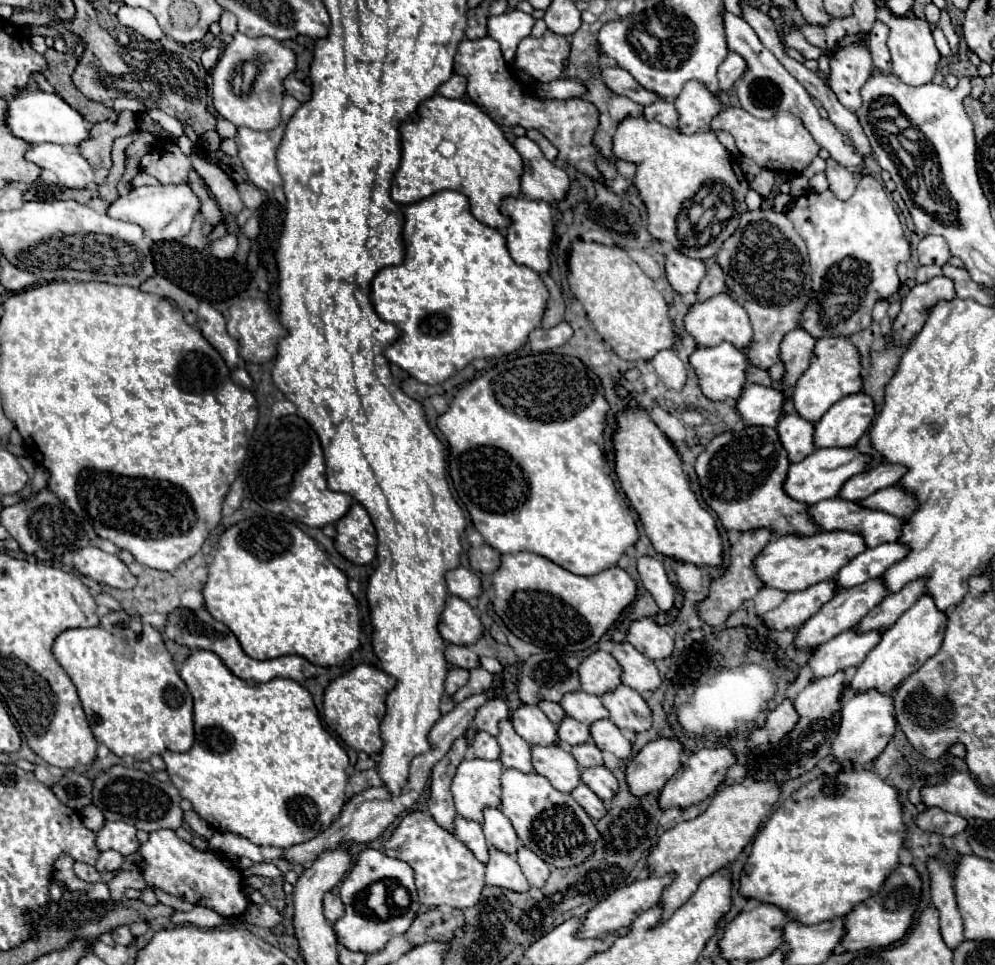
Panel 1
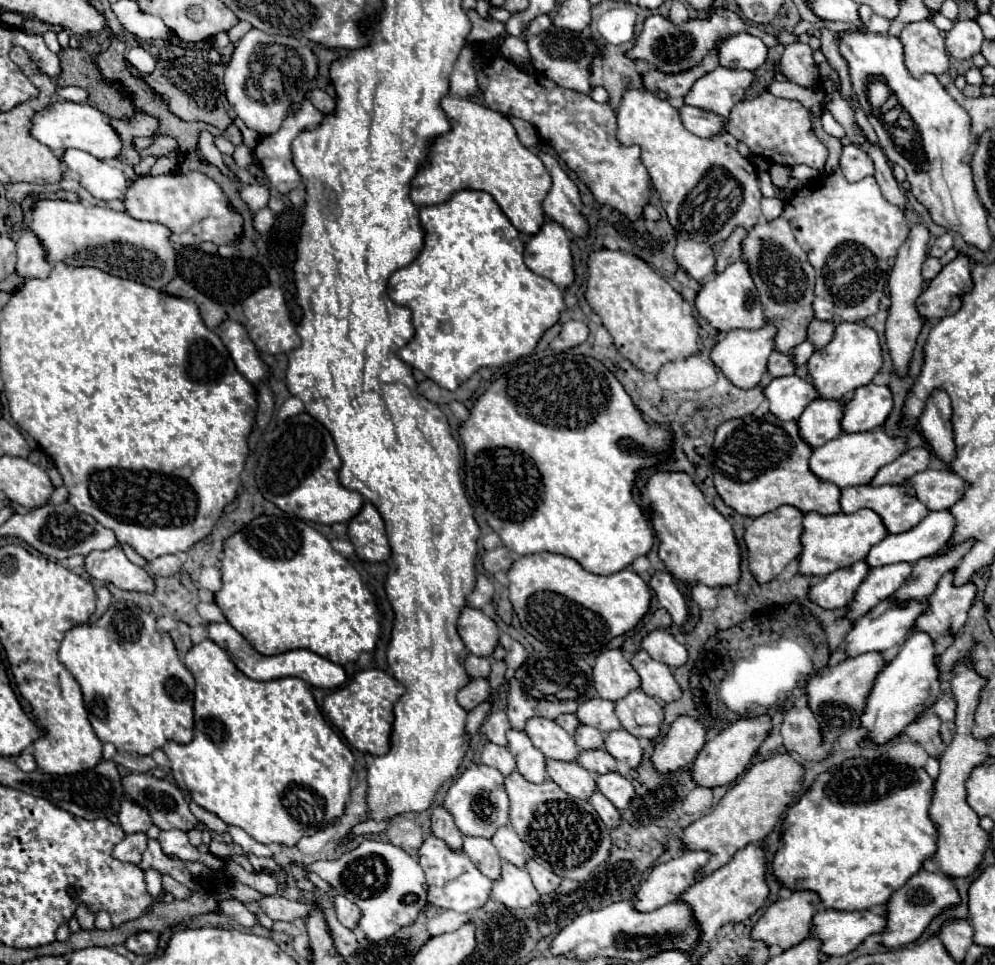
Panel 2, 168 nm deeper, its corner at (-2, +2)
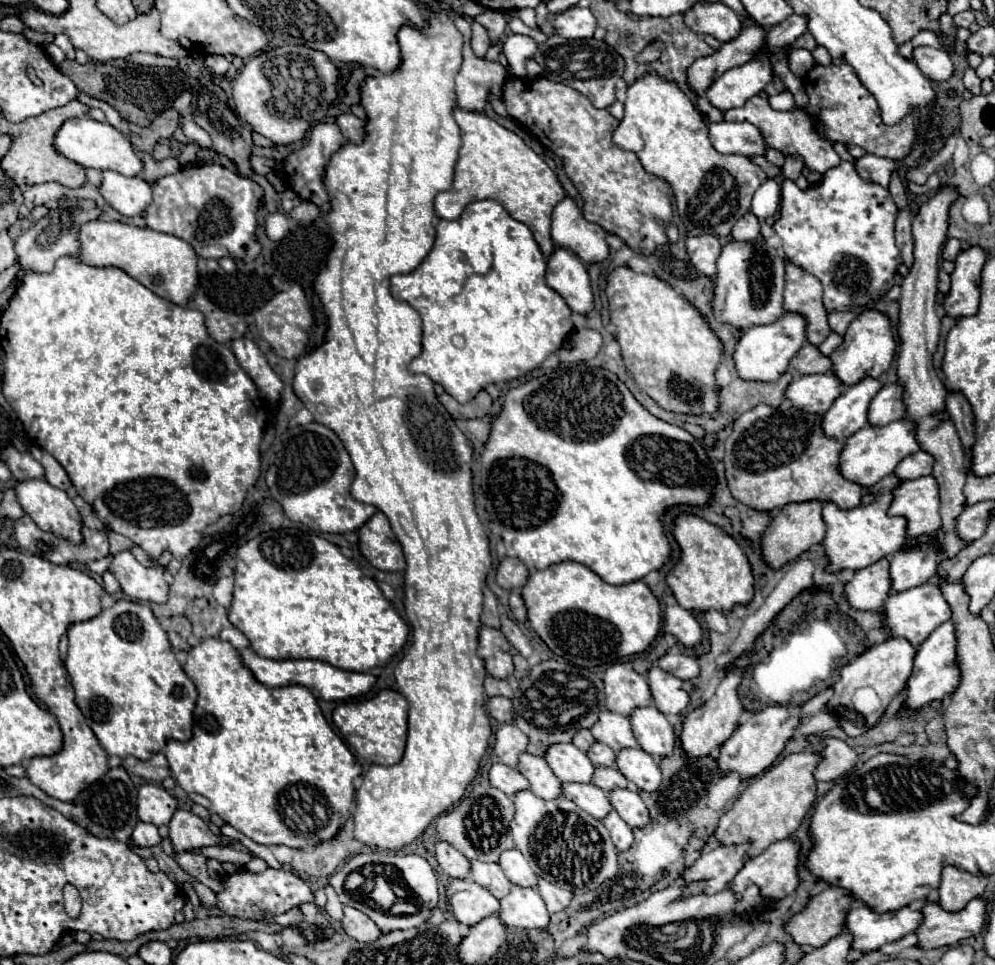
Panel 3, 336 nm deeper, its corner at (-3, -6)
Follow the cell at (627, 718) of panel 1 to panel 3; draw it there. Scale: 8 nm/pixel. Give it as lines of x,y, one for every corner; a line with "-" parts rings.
654,705
636,707
630,715
630,723
638,745
646,753
660,755
660,757
672,753
676,741
674,729

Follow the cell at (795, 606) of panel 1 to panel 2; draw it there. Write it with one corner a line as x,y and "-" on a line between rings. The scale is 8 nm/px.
857,561
851,567
829,573
823,581
811,585
809,597
825,609
843,609
853,601
853,593
863,583
871,567
867,561

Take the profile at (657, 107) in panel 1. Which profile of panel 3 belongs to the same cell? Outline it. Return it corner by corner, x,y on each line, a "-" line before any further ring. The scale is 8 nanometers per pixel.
708,123
708,137
718,153
764,155
764,141
760,131
750,123

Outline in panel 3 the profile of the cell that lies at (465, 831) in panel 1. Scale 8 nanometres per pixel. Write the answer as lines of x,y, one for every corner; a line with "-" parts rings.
472,861
470,869
470,879
488,889
496,899
502,899
510,891
510,879
504,875
498,863
482,863
482,861

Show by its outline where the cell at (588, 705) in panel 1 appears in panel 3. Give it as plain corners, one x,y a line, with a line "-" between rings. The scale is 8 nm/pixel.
602,711
598,721
590,727
590,733
594,735
596,741
602,741
604,745
612,747
614,751
620,751
624,747
638,747
632,735
628,717
612,713
612,711

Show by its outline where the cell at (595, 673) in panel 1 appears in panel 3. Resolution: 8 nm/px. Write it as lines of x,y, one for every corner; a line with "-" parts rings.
614,663
604,673
606,707
612,713
630,715
638,705
650,705
650,687
646,677
636,673
628,663

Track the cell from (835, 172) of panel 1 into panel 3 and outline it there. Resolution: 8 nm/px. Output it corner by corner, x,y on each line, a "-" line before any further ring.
866,153
854,161
854,169
864,181
888,187
890,173
898,169
898,163
894,159
882,159
882,157

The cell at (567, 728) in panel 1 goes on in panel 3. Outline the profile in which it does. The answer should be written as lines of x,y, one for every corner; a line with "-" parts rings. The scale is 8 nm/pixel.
598,741
594,745
590,745
586,755
594,765
614,765
614,757
616,757
616,753
608,745
598,743

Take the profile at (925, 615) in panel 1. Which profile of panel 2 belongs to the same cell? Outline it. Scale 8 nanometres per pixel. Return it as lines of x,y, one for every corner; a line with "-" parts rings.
955,571
943,575
935,593
929,597
929,607
915,625
915,629
929,633
933,639
947,635
947,631
959,633
977,595
977,587
973,585
973,581
957,587
953,583
953,577

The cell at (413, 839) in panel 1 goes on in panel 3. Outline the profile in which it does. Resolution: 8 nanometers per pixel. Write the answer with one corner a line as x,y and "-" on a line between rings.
448,879
446,897
456,921
472,927
498,911
498,899
470,879

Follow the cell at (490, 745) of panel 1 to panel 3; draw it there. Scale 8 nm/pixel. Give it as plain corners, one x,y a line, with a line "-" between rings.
494,763
488,771
488,779
496,789
502,789
506,795
514,795
516,791
528,789
526,777
516,769
504,763

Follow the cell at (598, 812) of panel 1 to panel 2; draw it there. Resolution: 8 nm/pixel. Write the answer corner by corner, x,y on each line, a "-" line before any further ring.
595,791
593,797
589,799
589,803
595,807
595,811
599,813
599,817
603,819
603,823
605,823
609,829
621,825
621,815
619,815
617,807
615,807
601,791

